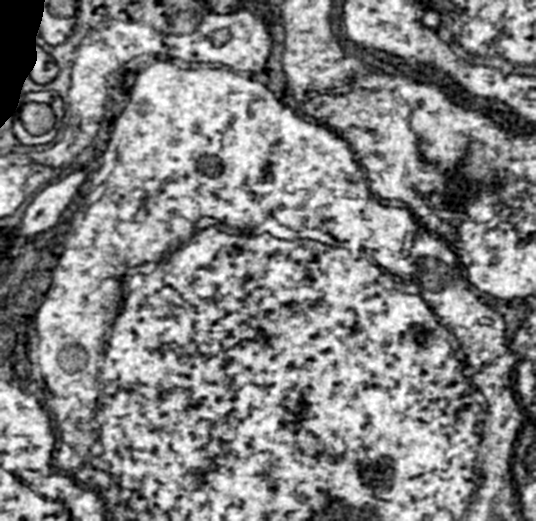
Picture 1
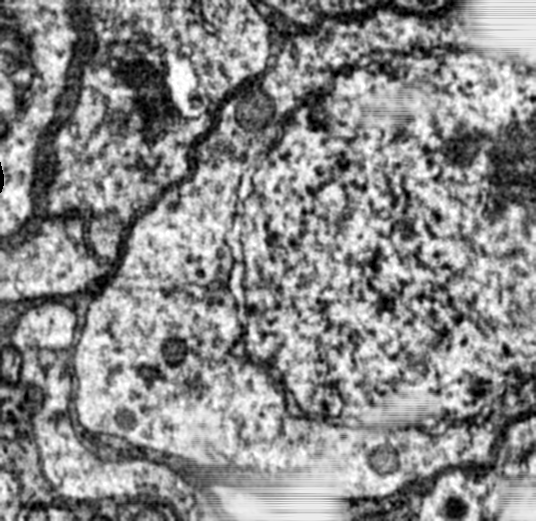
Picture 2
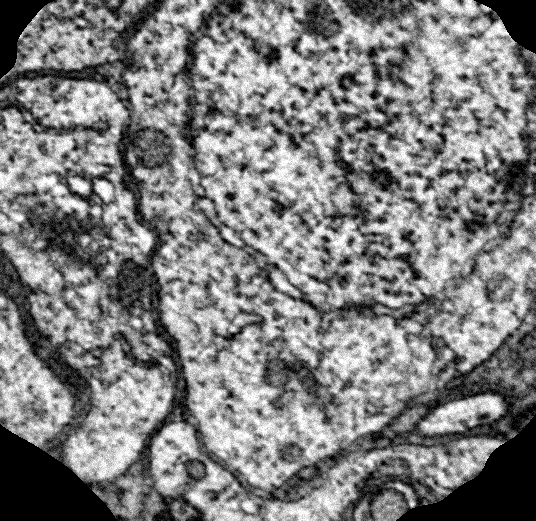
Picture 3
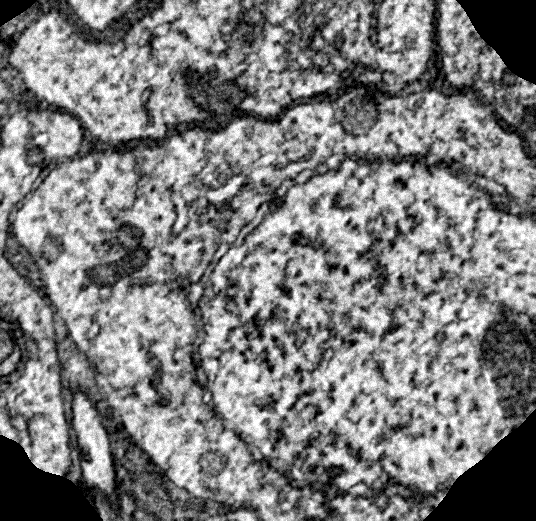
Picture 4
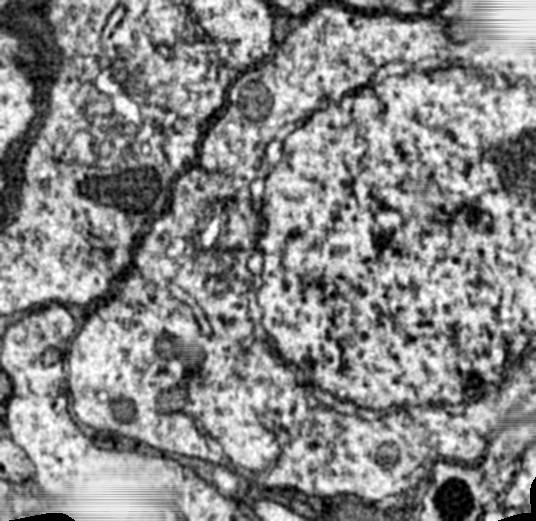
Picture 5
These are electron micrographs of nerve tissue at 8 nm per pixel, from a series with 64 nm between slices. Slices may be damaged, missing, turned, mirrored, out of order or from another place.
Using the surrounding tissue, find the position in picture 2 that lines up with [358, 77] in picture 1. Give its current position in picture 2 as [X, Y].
[68, 215]

